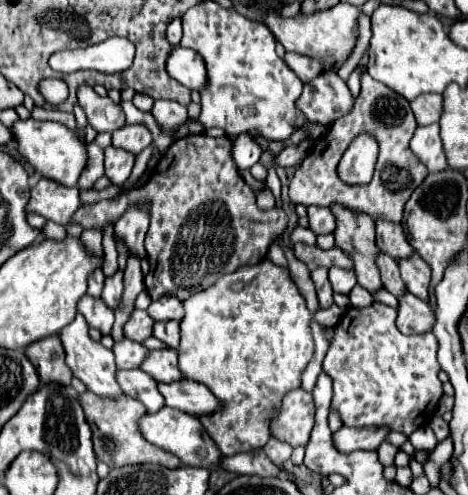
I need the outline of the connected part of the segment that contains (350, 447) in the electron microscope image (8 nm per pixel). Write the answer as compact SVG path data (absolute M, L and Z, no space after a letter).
M343 426L339 432L333 434L333 440L341 452L377 450L379 444L387 440L389 432L391 432L389 426L363 426L363 428Z

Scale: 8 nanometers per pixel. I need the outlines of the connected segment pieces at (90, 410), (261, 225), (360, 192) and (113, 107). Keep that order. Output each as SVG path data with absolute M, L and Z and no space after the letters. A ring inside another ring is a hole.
M85 392L83 396L79 396L79 402L93 430L93 446L97 460L105 462L109 468L121 468L127 464L159 464L169 470L179 468L181 462L177 456L171 456L169 452L151 446L151 442L143 438L139 430L139 418L147 414L147 408L143 408L139 400L131 400L127 396L123 400L99 400L99 396L95 396L93 392Z
M199 134L175 140L161 156L143 188L123 194L117 200L101 200L97 204L81 206L71 222L79 222L83 228L103 228L107 220L115 222L129 204L137 202L151 202L151 224L145 236L145 250L151 264L151 272L145 276L145 288L151 300L159 300L161 296L179 296L179 300L187 300L189 296L209 288L219 276L225 276L243 264L257 264L267 256L267 250L275 238L287 230L287 214L283 210L261 210L257 206L253 188L239 176L239 170L231 158L231 142L227 136L211 138Z
M369 74L361 76L361 92L355 100L355 108L347 114L335 120L323 134L323 138L315 140L315 146L311 148L309 156L299 164L291 184L289 184L289 198L293 204L305 204L313 202L315 206L331 206L341 204L347 210L353 210L357 214L367 214L371 220L387 220L393 224L399 224L403 218L403 206L413 194L413 190L427 178L427 168L419 162L419 158L411 152L409 140L417 128L417 122L413 118L413 112L409 108L409 102L387 88L385 84L373 80ZM359 132L371 132L379 140L379 160L375 166L375 176L371 184L363 188L351 188L349 184L343 184L337 176L337 164L347 150L347 144L359 134Z
M81 86L77 90L79 106L85 110L89 124L97 132L113 132L125 124L125 114L119 104L115 104L109 96L101 98L93 88Z

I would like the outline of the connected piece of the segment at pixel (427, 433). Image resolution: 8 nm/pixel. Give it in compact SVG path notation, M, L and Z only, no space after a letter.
M428 425L420 426L409 437L416 451L432 450L438 444L436 436Z

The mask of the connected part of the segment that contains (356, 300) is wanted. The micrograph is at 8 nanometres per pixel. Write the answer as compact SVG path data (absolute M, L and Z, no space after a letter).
M355 286L351 292L349 292L349 300L351 300L351 306L355 308L365 308L365 306L371 306L373 304L373 296L371 292L367 292L363 286Z

